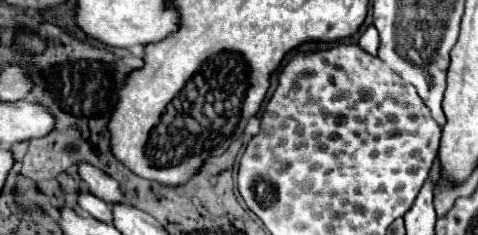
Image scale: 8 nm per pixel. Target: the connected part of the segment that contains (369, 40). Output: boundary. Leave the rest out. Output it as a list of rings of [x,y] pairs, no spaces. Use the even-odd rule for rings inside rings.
[[[370,25],[364,33],[362,33],[362,37],[360,37],[360,47],[366,51],[366,53],[372,53],[372,55],[376,55],[376,51],[378,51],[378,31]]]

